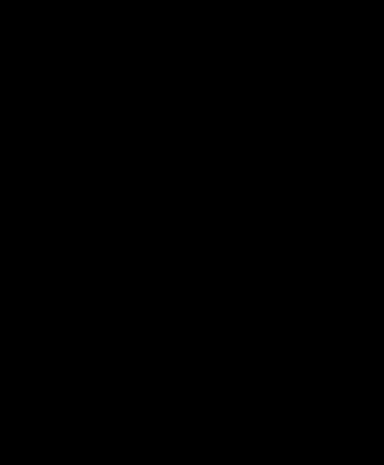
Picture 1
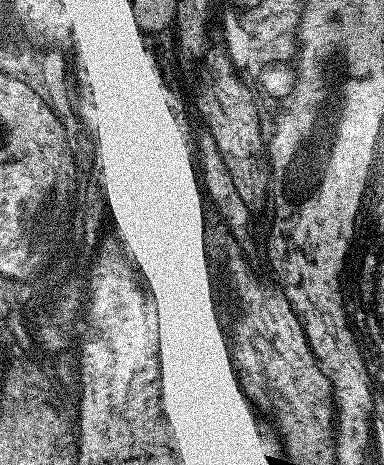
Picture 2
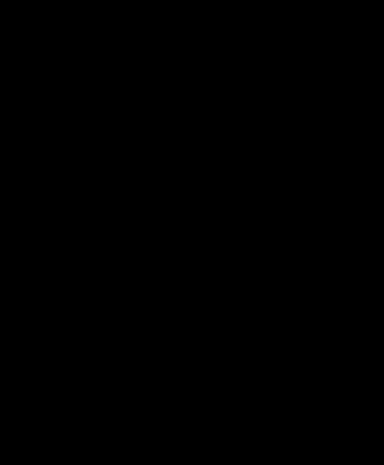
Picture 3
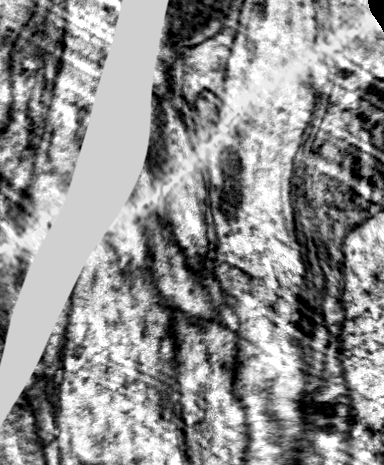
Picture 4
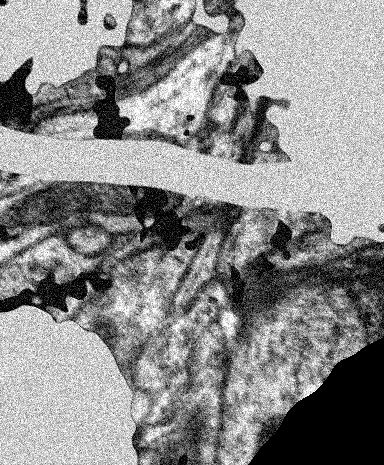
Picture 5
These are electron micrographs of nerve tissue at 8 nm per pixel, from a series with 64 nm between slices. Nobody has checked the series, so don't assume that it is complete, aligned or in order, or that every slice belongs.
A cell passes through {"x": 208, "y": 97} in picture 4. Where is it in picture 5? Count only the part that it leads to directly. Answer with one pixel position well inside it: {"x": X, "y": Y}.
{"x": 85, "y": 240}

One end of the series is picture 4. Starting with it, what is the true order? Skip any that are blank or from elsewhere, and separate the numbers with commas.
4, 2, 5

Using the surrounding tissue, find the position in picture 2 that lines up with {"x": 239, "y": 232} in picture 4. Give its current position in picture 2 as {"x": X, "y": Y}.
{"x": 302, "y": 217}

